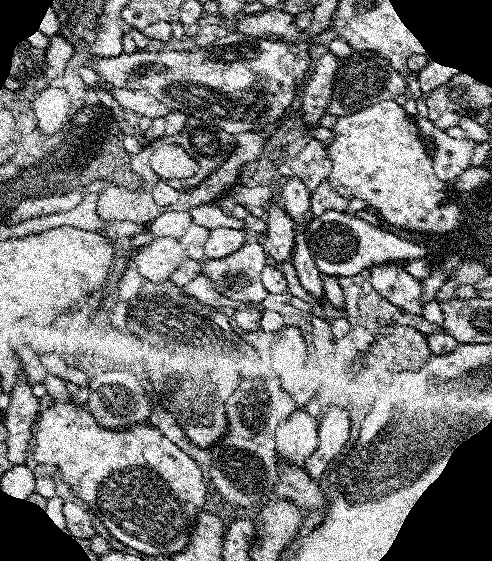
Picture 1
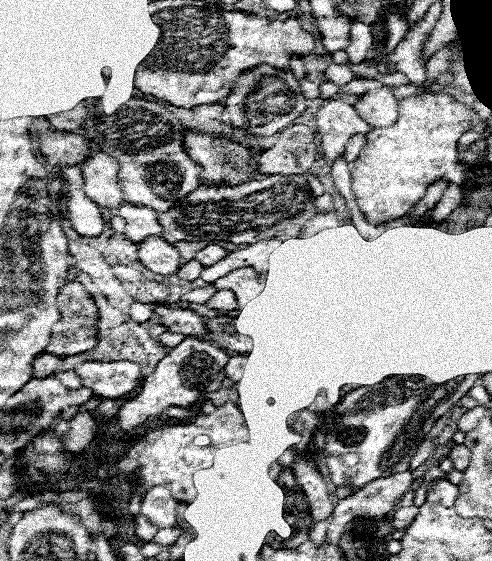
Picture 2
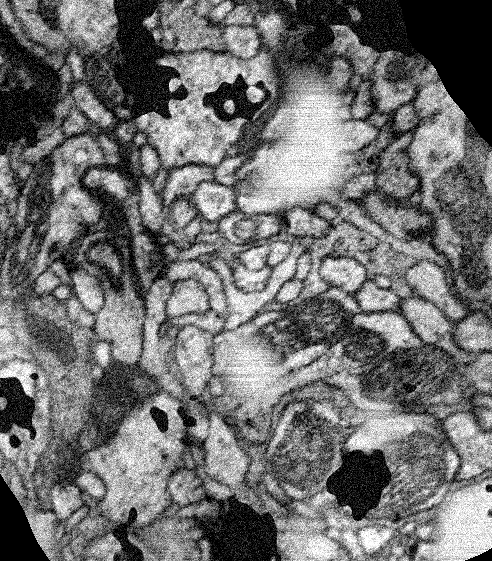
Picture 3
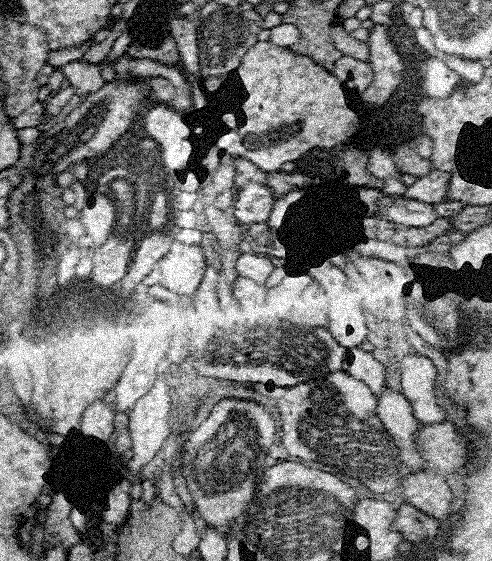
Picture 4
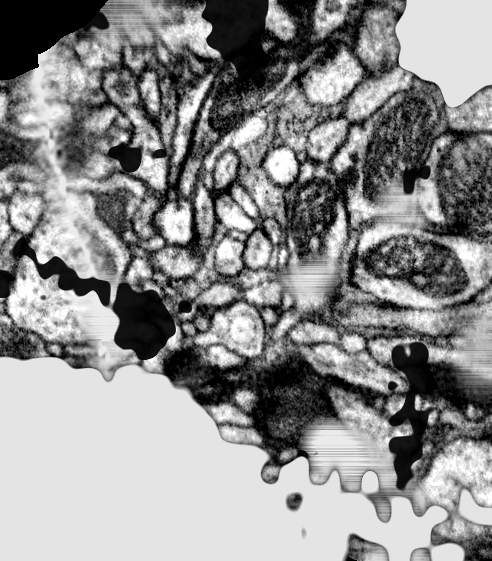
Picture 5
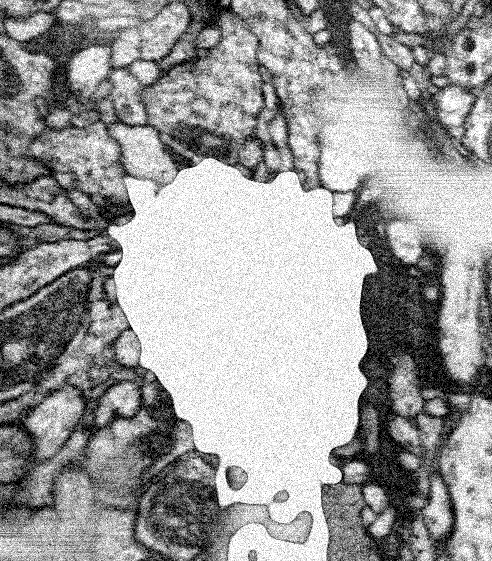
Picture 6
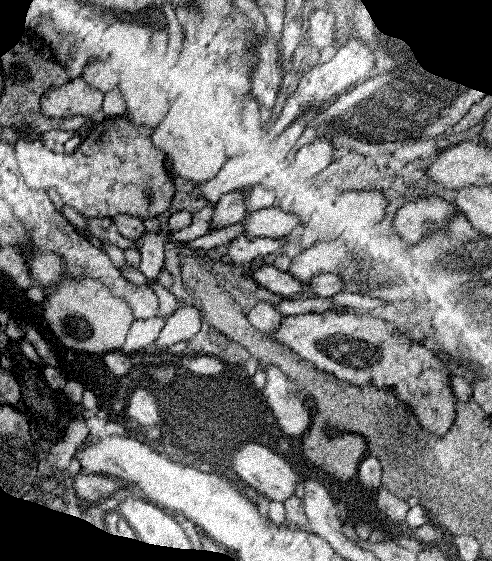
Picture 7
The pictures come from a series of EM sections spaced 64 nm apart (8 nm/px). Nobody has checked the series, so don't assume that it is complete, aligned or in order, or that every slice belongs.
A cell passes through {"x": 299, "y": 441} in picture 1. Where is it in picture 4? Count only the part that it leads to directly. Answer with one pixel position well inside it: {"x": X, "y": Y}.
{"x": 394, "y": 412}

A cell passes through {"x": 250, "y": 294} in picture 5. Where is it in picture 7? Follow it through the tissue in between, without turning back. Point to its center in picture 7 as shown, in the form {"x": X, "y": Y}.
{"x": 359, "y": 350}

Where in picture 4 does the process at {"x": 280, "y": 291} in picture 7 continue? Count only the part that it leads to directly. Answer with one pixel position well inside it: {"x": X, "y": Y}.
{"x": 251, "y": 267}

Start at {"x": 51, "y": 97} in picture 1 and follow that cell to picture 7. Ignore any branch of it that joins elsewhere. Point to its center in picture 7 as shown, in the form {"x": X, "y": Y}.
{"x": 166, "y": 539}

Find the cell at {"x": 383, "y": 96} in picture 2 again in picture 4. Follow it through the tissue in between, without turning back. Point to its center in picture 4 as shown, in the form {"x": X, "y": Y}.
{"x": 97, "y": 422}

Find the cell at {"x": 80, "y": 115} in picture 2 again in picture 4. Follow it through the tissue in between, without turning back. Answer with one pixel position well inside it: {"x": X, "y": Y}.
{"x": 426, "y": 491}

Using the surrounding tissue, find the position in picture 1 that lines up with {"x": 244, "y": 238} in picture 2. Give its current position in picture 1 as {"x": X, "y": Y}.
{"x": 212, "y": 314}

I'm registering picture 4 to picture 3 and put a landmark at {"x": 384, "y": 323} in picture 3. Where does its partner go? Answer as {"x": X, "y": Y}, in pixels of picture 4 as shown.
{"x": 352, "y": 385}

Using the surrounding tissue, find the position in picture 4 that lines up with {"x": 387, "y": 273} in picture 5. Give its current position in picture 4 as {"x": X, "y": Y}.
{"x": 228, "y": 420}

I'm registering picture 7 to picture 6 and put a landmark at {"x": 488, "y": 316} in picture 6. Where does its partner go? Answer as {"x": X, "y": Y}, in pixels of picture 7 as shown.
{"x": 172, "y": 517}

